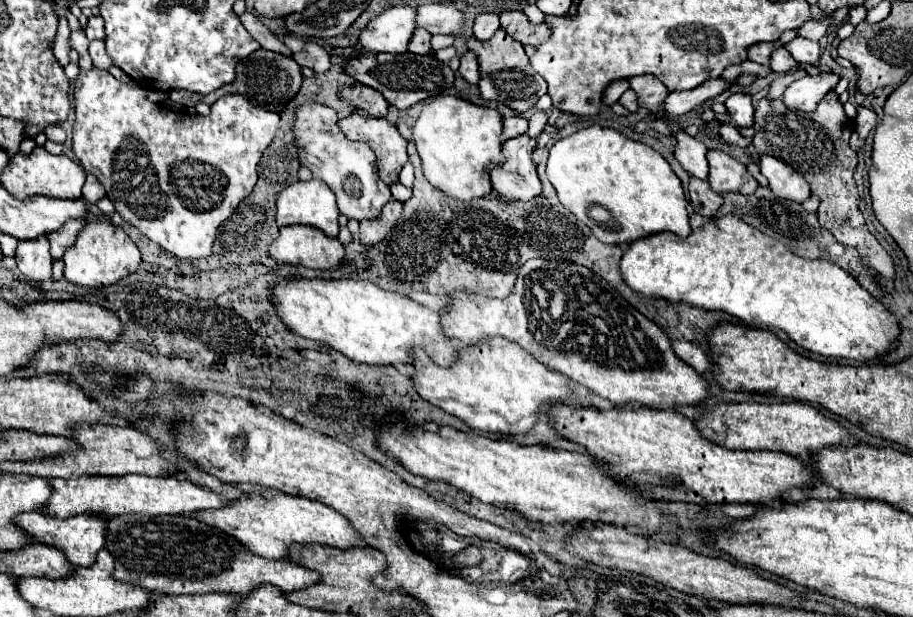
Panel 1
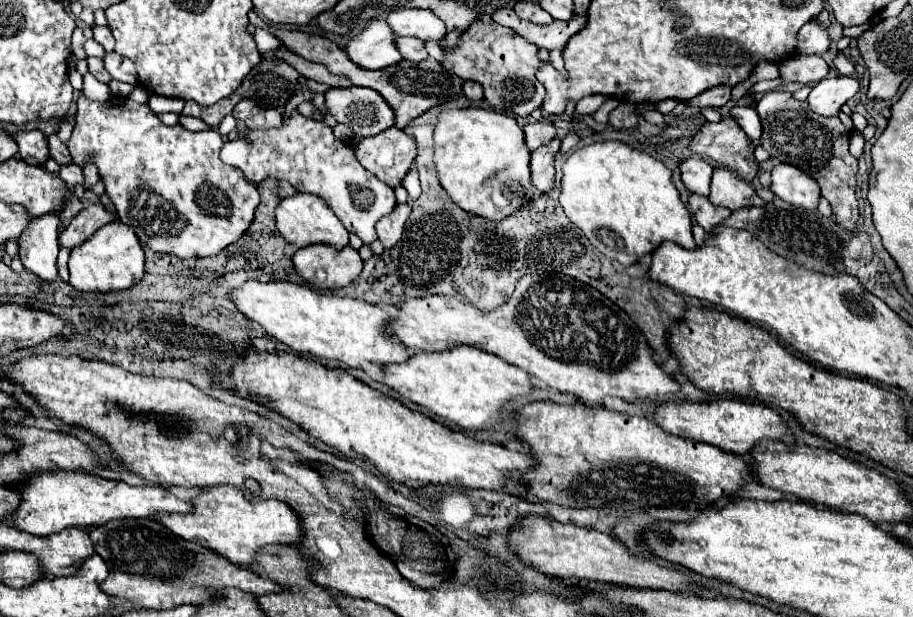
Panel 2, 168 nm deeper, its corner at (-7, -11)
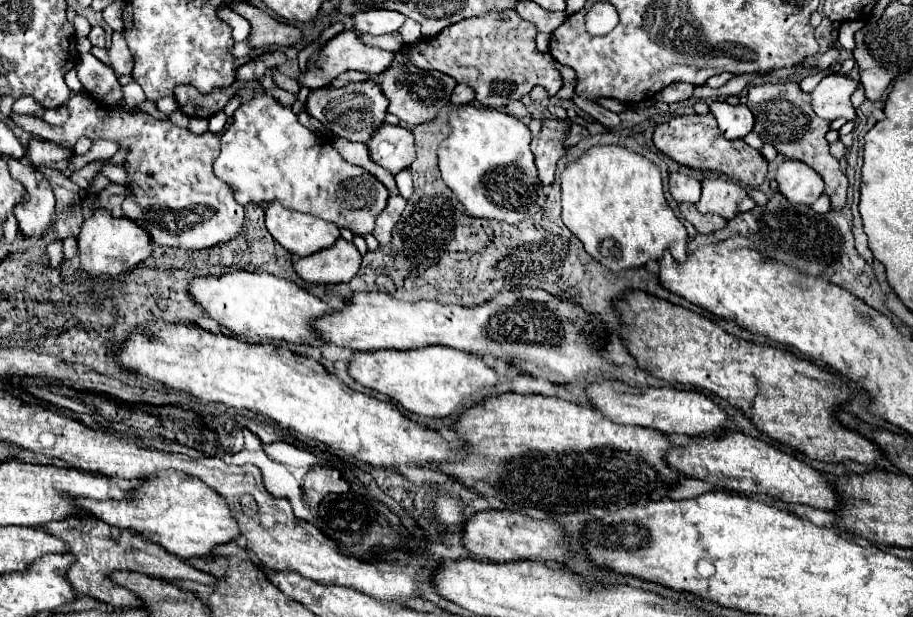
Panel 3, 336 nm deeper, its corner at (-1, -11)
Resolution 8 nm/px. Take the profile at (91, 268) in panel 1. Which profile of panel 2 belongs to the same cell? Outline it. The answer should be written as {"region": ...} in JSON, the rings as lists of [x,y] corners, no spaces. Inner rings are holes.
{"region":[[[109,222],[107,226],[99,228],[83,246],[77,246],[71,252],[69,272],[71,272],[71,286],[79,292],[111,292],[111,290],[127,290],[135,286],[145,270],[145,252],[141,248],[139,238],[135,232],[125,226],[123,222]]]}

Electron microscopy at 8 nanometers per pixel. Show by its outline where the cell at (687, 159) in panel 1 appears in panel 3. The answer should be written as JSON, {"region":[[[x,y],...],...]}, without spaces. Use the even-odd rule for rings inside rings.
{"region":[[[671,172],[669,174],[669,192],[671,196],[681,202],[697,202],[701,196],[701,182],[689,174],[683,172]]]}

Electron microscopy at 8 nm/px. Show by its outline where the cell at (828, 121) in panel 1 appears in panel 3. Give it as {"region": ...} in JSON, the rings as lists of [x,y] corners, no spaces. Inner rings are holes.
{"region":[[[783,82],[783,84],[755,84],[749,88],[749,100],[747,100],[749,110],[755,116],[755,128],[753,132],[759,134],[759,138],[765,144],[775,146],[777,154],[783,154],[793,160],[801,160],[809,164],[825,182],[825,194],[831,198],[831,208],[841,212],[845,206],[845,196],[847,196],[847,186],[849,180],[845,172],[839,166],[839,160],[831,156],[829,152],[829,142],[825,134],[829,132],[829,120],[819,118],[809,104],[809,94],[799,90],[799,84],[795,82]]]}

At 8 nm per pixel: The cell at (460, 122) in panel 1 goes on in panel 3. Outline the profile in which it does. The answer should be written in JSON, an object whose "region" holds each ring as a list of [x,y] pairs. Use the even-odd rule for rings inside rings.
{"region":[[[465,104],[447,112],[449,134],[439,144],[439,170],[443,182],[473,218],[495,218],[509,224],[531,218],[545,204],[543,186],[537,178],[529,150],[529,128],[511,114],[493,108]]]}

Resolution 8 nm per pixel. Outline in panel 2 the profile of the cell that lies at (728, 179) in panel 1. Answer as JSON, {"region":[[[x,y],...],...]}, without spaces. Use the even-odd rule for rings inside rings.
{"region":[[[715,168],[713,180],[711,180],[709,202],[715,206],[729,208],[729,210],[765,204],[745,180],[741,180],[737,174],[733,174],[727,168]]]}

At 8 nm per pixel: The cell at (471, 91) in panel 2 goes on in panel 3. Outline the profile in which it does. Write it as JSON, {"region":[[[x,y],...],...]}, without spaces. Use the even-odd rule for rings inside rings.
{"region":[[[457,84],[453,94],[451,94],[451,104],[461,106],[461,104],[471,104],[475,100],[475,90],[465,86],[465,84]]]}

